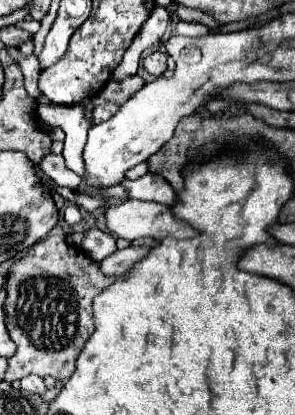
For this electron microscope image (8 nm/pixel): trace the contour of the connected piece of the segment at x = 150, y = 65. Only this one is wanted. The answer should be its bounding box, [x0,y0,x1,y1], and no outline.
[142,51,167,76]

